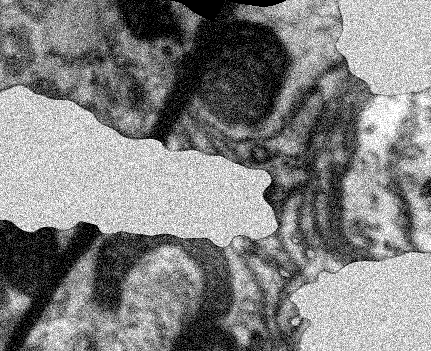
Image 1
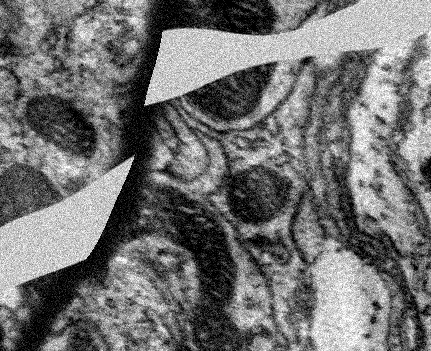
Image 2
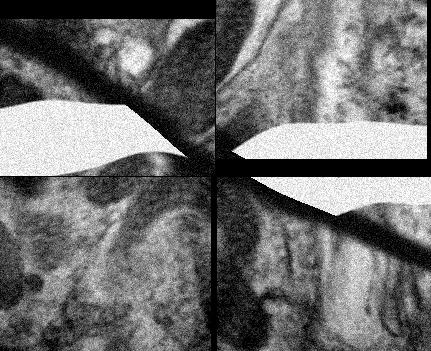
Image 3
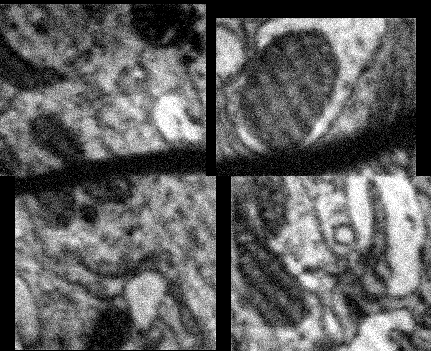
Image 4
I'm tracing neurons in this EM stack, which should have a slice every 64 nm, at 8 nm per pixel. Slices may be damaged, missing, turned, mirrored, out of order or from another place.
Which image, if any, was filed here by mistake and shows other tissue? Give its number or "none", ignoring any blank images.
none

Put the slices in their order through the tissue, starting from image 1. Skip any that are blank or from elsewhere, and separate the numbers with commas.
1, 2, 3, 4

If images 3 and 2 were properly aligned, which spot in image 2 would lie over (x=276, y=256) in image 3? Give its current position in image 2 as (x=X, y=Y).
(x=257, y=294)

